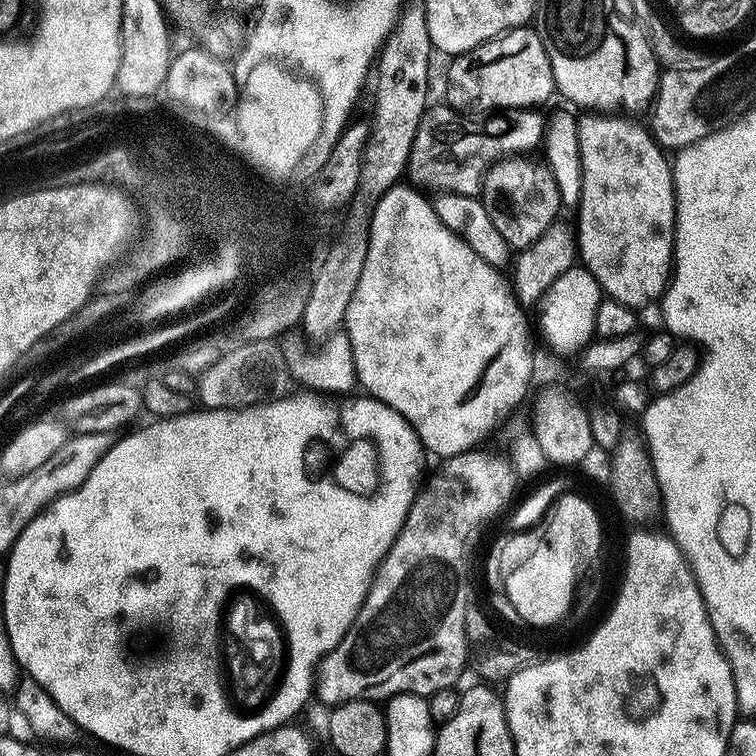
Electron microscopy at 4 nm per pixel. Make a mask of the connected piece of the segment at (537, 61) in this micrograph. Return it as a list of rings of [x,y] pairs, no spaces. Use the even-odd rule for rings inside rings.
[[[543,43],[528,44],[509,56],[500,56],[489,64],[480,64],[460,76],[448,92],[448,100],[456,112],[496,112],[499,108],[535,109],[554,96],[556,83],[552,77],[550,58]]]

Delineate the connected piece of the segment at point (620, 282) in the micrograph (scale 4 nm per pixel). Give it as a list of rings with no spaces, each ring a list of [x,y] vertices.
[[[584,114],[578,120],[580,130],[580,161],[582,162],[582,190],[580,191],[580,232],[588,236],[588,261],[586,267],[590,275],[600,284],[601,293],[607,299],[616,300],[633,310],[641,310],[647,304],[661,299],[672,275],[674,245],[676,242],[676,187],[672,185],[672,164],[667,160],[660,146],[652,139],[651,131],[632,120],[623,120],[618,114]]]

